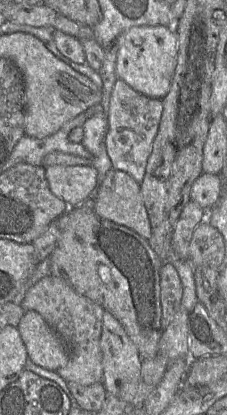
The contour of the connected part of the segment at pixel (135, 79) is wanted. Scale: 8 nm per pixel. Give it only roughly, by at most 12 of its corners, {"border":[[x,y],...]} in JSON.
{"border":[[134,26],[117,42],[117,78],[163,99],[177,62],[173,27]]}

